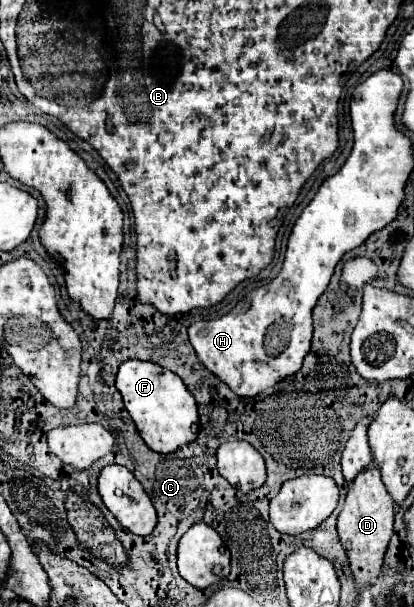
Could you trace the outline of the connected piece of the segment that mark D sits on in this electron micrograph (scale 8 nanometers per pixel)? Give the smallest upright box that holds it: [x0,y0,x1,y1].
[338,465,394,589]

